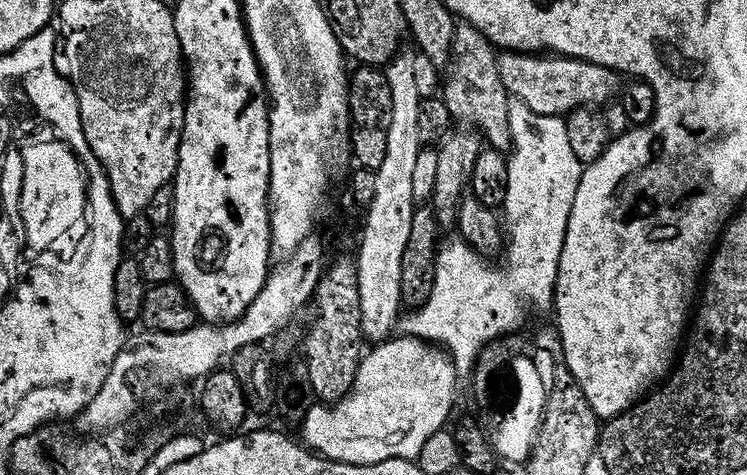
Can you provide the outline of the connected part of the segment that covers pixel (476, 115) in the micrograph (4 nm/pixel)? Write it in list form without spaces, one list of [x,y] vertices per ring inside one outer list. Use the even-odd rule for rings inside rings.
[[[460,22],[453,30],[451,59],[442,80],[442,99],[453,121],[471,126],[493,148],[507,149],[512,143],[513,117],[508,117],[510,97],[498,78],[494,45],[472,24]]]

